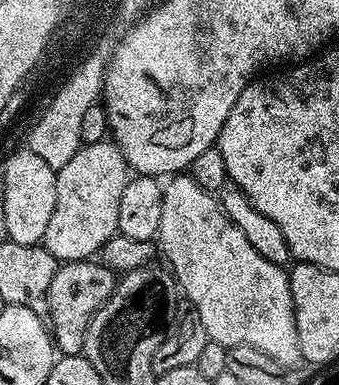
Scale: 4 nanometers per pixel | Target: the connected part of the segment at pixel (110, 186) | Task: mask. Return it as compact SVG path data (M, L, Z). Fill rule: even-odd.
M110 139L84 143L55 173L57 203L49 217L43 247L60 262L90 260L119 231L117 213L121 211L121 194L129 179L127 159Z

